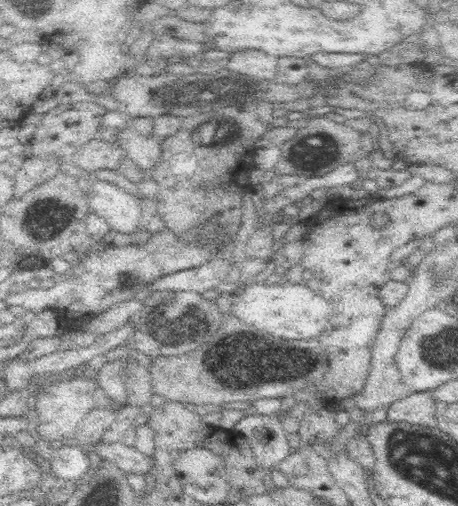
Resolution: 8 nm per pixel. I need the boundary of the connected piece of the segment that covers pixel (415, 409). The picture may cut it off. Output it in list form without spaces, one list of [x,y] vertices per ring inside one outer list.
[[[429,390],[414,392],[390,404],[386,408],[386,419],[392,422],[435,428],[438,425],[435,410],[435,398]]]

